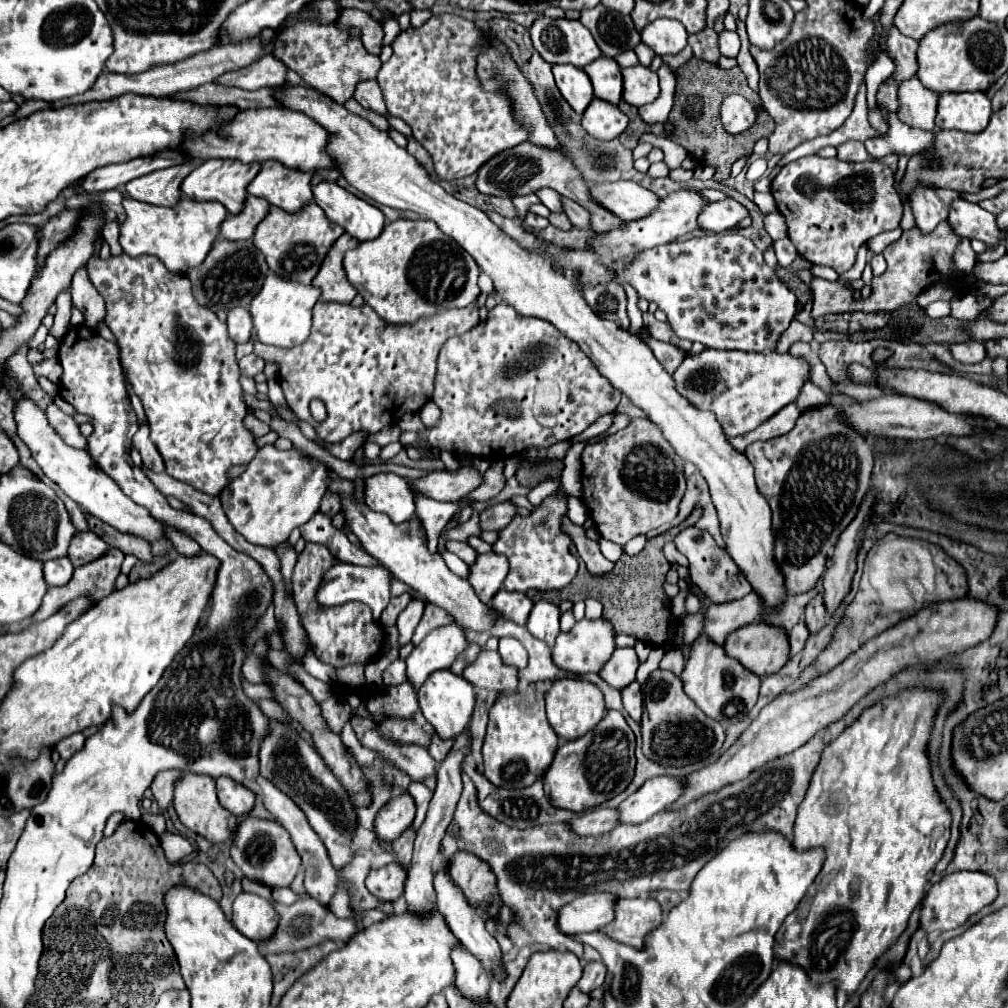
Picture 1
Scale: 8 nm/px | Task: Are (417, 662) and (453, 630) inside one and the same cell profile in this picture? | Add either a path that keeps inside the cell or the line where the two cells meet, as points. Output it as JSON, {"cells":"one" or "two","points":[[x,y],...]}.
{"cells":"one","points":[[434,644]]}

